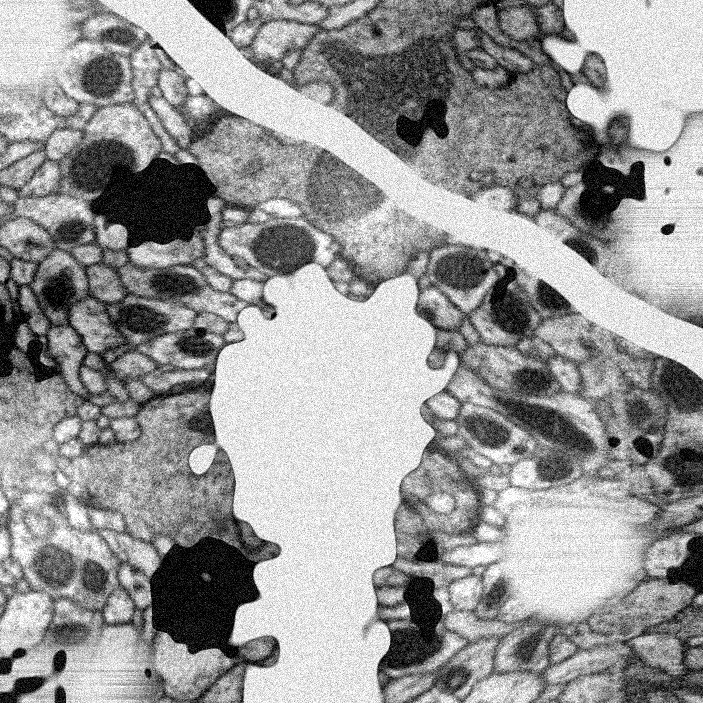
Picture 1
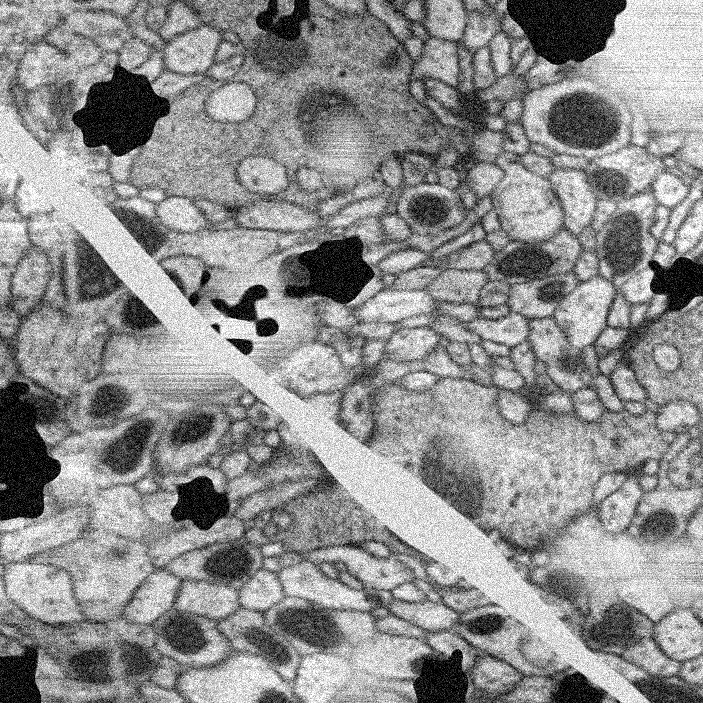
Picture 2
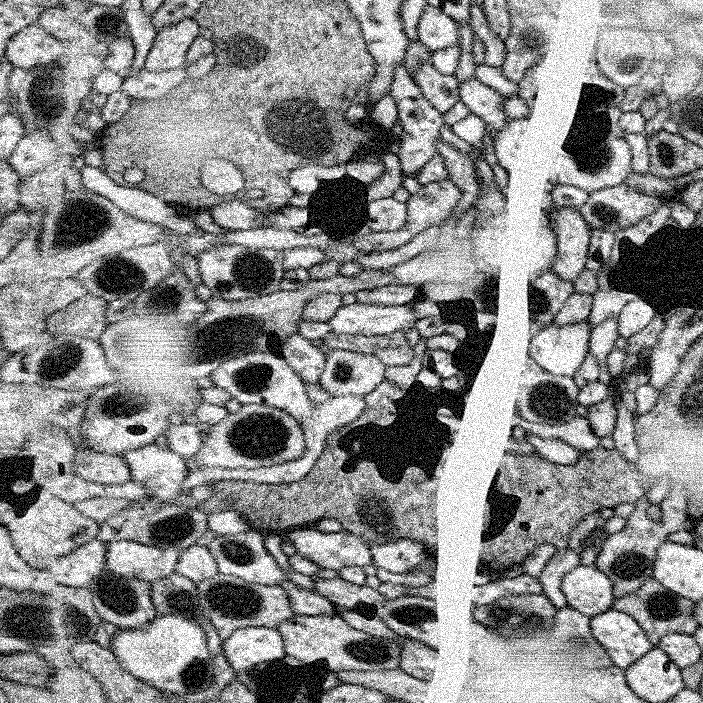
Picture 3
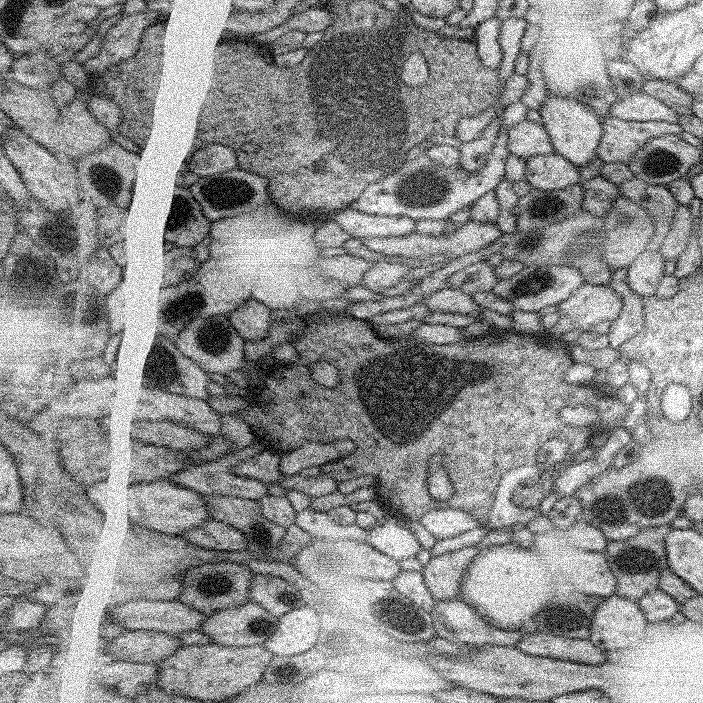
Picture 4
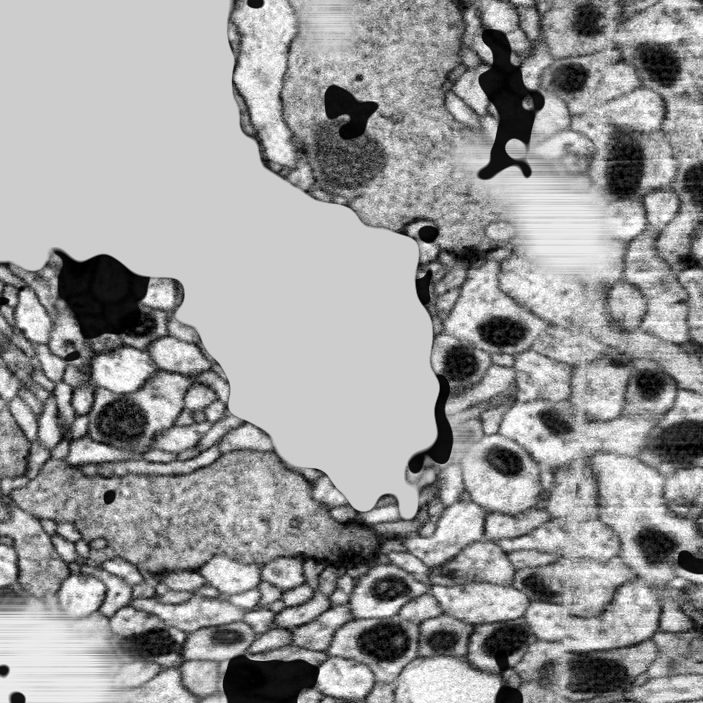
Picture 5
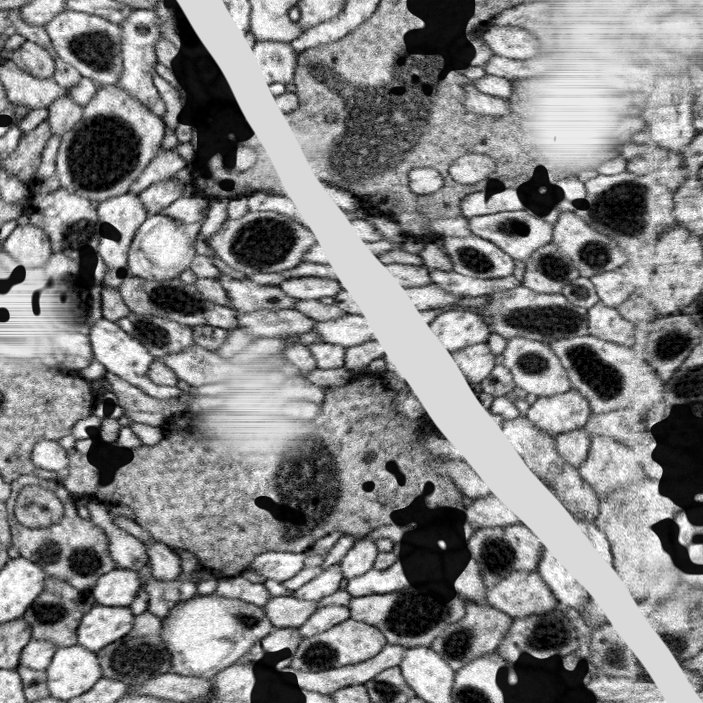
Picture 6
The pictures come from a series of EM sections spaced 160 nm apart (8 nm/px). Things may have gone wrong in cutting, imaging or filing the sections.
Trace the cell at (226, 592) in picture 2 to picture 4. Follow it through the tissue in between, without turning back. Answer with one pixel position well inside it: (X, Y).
(216, 536)

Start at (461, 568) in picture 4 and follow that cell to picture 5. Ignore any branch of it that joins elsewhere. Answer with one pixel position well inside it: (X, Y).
(301, 615)

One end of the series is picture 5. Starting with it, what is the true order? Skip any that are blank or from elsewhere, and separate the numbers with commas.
5, 3, 2, 6, 1, 4

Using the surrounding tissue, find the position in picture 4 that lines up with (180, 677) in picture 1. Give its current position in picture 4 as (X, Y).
(511, 608)

